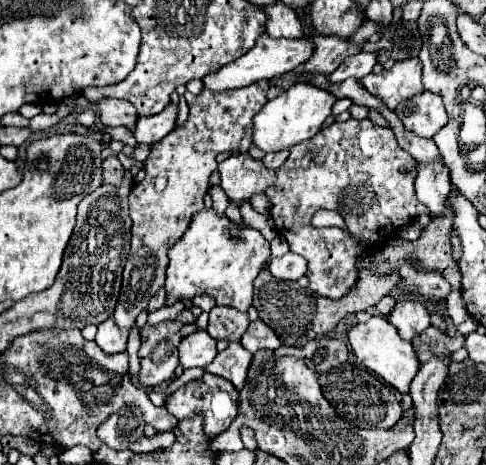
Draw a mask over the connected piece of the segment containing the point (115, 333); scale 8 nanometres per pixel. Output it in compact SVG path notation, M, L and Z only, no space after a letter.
M111 317L111 319L107 319L105 323L99 325L95 343L97 343L105 353L111 353L111 355L113 355L113 353L121 353L121 351L125 351L127 337L129 337L129 331L117 327L115 319Z

